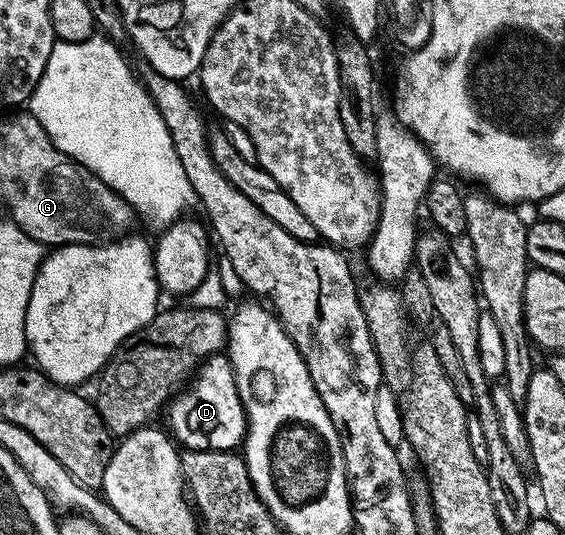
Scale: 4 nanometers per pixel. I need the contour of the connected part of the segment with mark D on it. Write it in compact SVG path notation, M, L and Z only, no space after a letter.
M227 355L204 361L198 375L169 403L167 431L177 445L193 452L230 452L239 449L248 433L248 416L238 394L236 375Z

